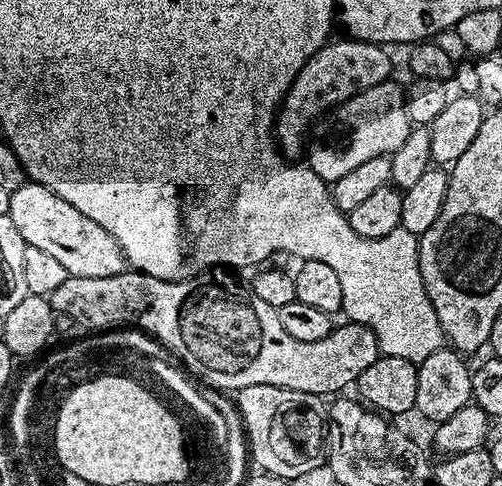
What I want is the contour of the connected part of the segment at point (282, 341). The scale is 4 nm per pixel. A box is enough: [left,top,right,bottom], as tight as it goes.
[48,269,378,397]

